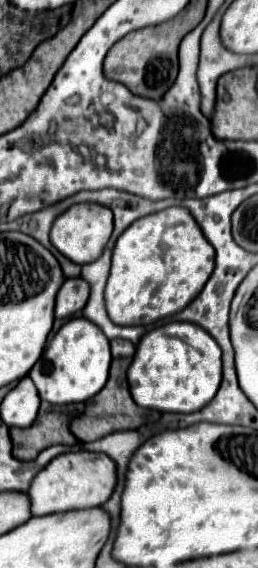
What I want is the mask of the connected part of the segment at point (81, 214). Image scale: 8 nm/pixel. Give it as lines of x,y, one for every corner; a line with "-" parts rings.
94,202
74,204
70,206
62,216
56,218
50,240
58,248
60,254
64,254
68,260
76,264
90,264
102,256
102,250
106,248
112,234
112,212
110,208

